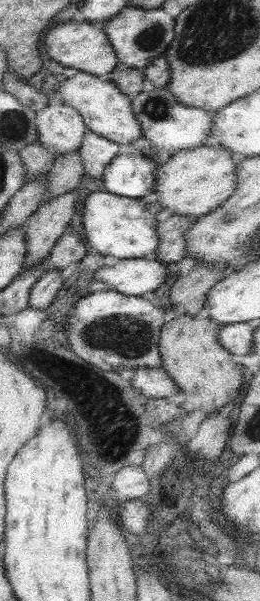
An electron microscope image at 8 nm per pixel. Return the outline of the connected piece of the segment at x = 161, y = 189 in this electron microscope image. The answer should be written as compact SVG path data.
M212 143L176 151L154 172L154 191L158 192L155 208L169 209L172 215L193 218L212 212L234 192L236 165L224 147Z

